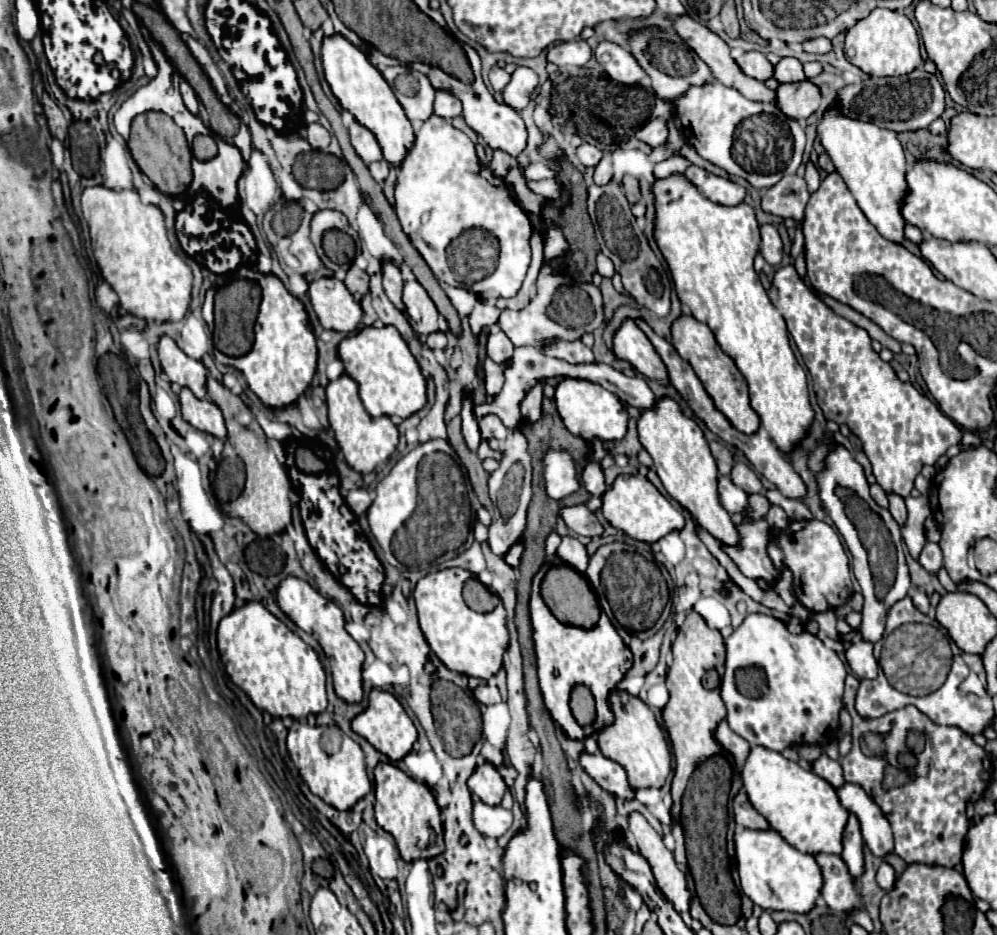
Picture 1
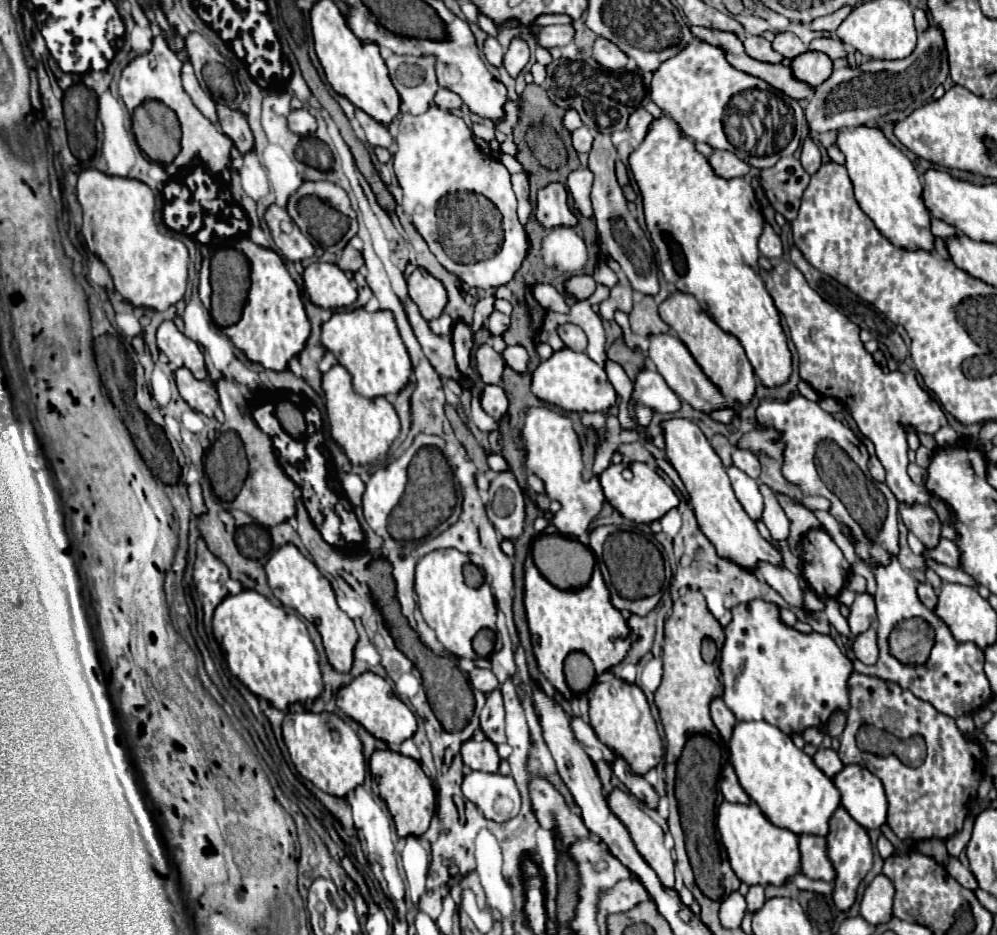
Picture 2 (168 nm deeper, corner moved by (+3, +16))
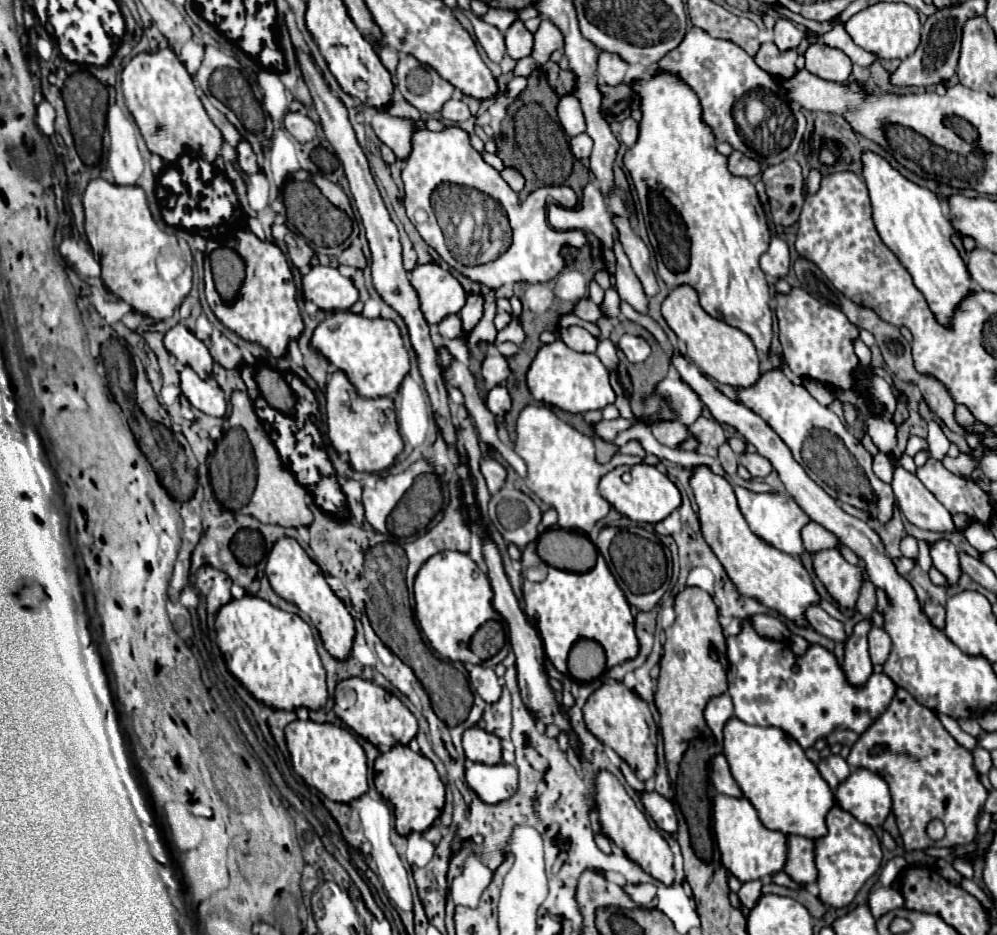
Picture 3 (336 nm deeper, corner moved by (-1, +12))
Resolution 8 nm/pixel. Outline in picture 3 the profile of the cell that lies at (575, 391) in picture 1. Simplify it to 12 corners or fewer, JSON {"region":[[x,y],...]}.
{"region":[[543,344],[527,370],[539,402],[571,414],[615,402],[595,354]]}

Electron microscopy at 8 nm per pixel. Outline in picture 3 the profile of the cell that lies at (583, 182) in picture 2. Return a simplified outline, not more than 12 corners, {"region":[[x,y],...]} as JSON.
{"region":[[595,182],[579,208],[551,204],[555,230],[589,230],[613,248],[613,222]]}

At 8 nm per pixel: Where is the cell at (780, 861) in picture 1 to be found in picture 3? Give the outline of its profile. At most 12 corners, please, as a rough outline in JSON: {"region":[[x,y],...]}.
{"region":[[713,796],[713,832],[739,882],[779,872],[787,836],[747,798]]}

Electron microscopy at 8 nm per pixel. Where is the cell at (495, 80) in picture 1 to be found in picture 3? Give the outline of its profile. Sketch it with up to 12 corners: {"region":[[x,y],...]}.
{"region":[[471,18],[475,36],[493,62],[505,54],[503,34]]}

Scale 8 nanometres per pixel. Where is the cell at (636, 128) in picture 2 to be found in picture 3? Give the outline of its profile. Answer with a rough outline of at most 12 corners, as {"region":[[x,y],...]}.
{"region":[[633,118],[621,122],[621,142],[631,148],[639,134]]}

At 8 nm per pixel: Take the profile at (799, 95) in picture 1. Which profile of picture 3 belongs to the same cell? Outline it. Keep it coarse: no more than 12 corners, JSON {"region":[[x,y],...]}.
{"region":[[823,42],[805,52],[805,68],[823,80],[845,82],[849,56]]}

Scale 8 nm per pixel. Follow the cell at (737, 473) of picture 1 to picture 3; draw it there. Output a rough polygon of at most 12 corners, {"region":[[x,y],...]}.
{"region":[[745,452],[741,464],[753,478],[765,478],[771,462],[757,452]]}

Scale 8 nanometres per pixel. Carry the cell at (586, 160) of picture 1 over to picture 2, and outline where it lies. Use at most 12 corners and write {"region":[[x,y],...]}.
{"region":[[589,128],[573,132],[573,148],[589,152],[593,134]]}

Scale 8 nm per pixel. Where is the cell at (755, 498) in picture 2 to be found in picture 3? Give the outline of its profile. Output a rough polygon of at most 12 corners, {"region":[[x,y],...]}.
{"region":[[735,488],[739,508],[769,546],[801,556],[809,516],[787,492]]}

